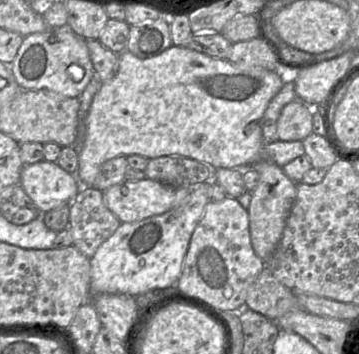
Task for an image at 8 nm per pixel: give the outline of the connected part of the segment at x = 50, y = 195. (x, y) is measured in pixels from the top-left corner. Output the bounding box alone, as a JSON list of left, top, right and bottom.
[19,160,83,214]

